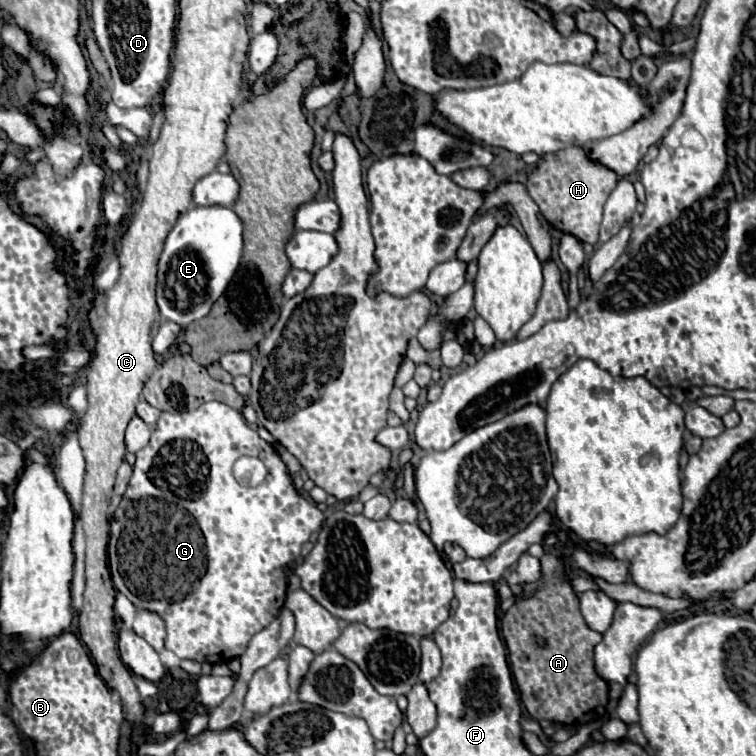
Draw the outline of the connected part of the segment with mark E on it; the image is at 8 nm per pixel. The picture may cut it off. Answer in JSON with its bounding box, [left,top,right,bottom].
[157,206,243,326]

